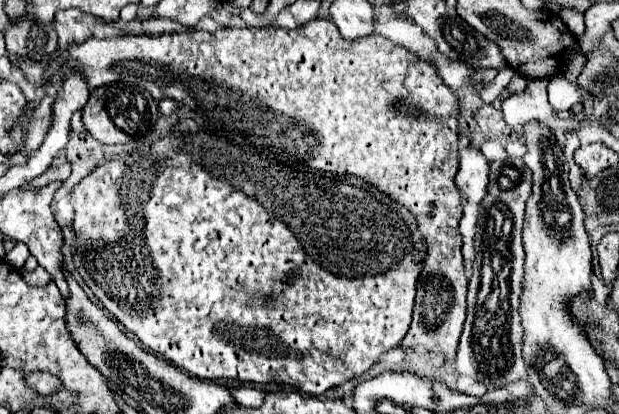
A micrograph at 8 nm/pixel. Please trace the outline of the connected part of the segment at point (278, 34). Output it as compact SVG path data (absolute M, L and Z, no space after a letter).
M311 20L295 30L245 26L215 32L195 30L161 36L89 38L81 46L71 46L69 60L49 80L47 94L53 96L59 90L61 76L71 68L83 70L91 90L119 80L143 86L157 102L167 96L179 104L195 106L201 118L213 118L211 128L237 134L257 148L267 146L271 154L293 158L313 170L361 176L393 202L405 206L427 244L427 258L423 260L417 284L413 322L401 346L405 350L423 346L429 352L441 352L445 358L455 356L467 310L467 276L463 272L463 238L459 232L461 196L453 182L459 162L459 106L455 94L443 84L429 62L419 60L403 46L379 34L359 38L359 42L347 42L331 20Z

